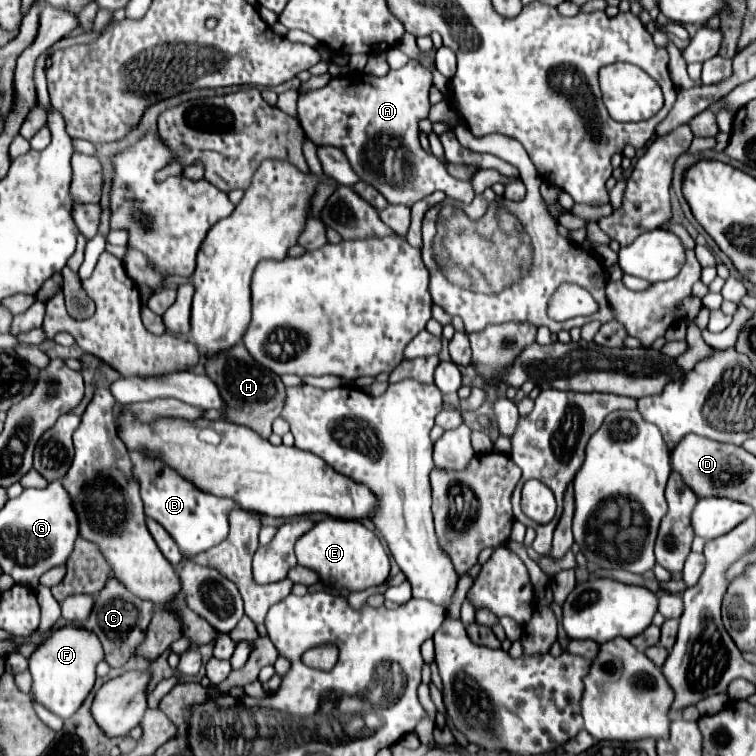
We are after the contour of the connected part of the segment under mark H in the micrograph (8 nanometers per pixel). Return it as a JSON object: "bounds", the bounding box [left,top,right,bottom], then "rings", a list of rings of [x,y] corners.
{"bounds":[205,344,285,438],"rings":[[[237,344],[235,348],[231,348],[231,352],[223,352],[223,356],[219,356],[219,360],[211,360],[211,364],[207,364],[205,370],[207,370],[207,376],[219,388],[219,394],[225,402],[225,410],[223,410],[225,420],[229,420],[233,424],[243,424],[243,426],[251,428],[253,432],[257,432],[261,438],[269,438],[271,424],[283,408],[285,386],[275,372],[271,372],[269,368],[255,362],[243,350],[247,350],[247,348],[243,344]]]}

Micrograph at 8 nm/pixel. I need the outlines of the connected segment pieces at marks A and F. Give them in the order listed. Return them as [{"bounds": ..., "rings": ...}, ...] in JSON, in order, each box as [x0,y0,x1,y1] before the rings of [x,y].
[{"bounds":[297,60,475,206],"rings":[[[411,60],[407,66],[403,66],[399,70],[389,70],[389,74],[381,76],[381,78],[377,78],[377,76],[359,78],[359,86],[357,86],[355,76],[331,78],[331,82],[325,88],[301,92],[299,102],[297,102],[297,118],[305,130],[305,136],[315,146],[341,148],[347,154],[351,168],[361,176],[361,180],[371,184],[373,188],[377,188],[387,198],[389,204],[413,206],[417,200],[421,200],[427,194],[433,194],[435,190],[445,192],[449,198],[455,198],[461,202],[471,202],[475,196],[471,184],[453,178],[435,156],[429,156],[419,146],[417,122],[421,118],[427,118],[427,114],[429,114],[431,84],[433,84],[431,72],[427,68],[423,68],[417,60]]]},{"bounds":[29,626,103,718],"rings":[[[81,626],[57,628],[29,658],[29,672],[33,676],[31,698],[59,718],[71,718],[91,692],[95,684],[95,666],[101,658],[103,648],[95,634],[83,630]]]}]

